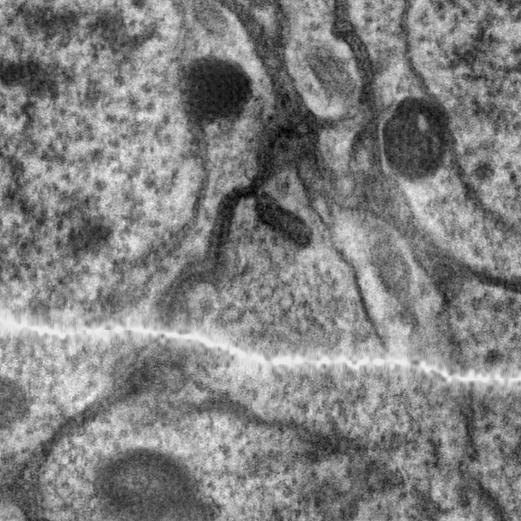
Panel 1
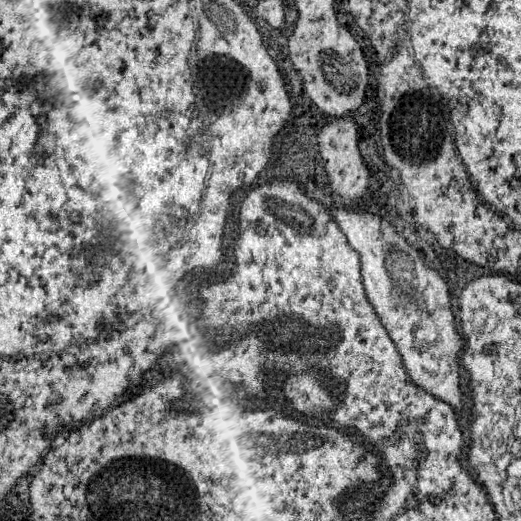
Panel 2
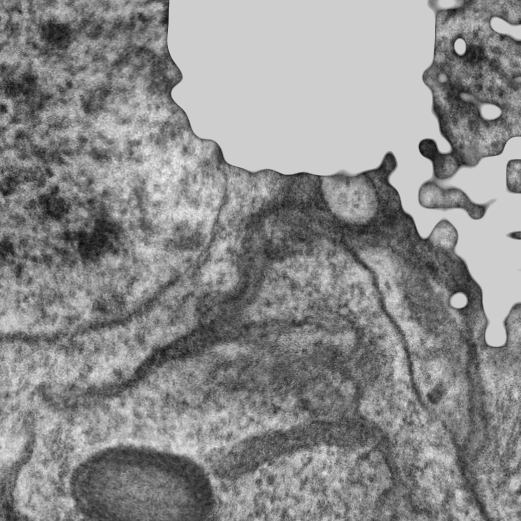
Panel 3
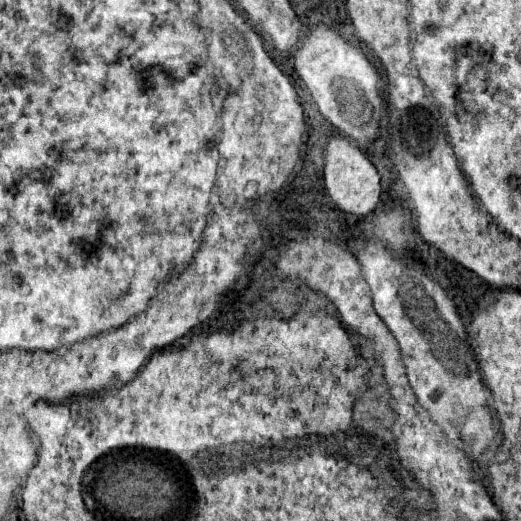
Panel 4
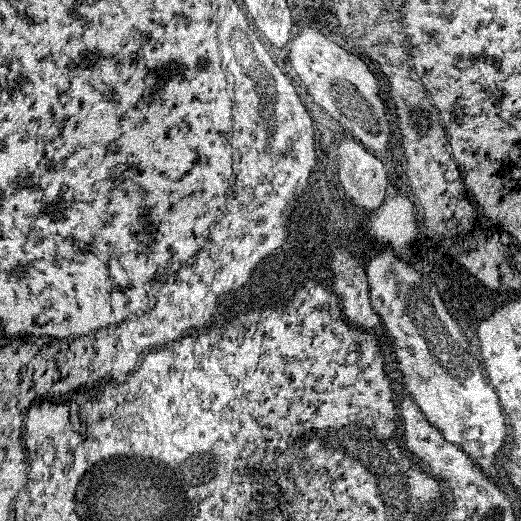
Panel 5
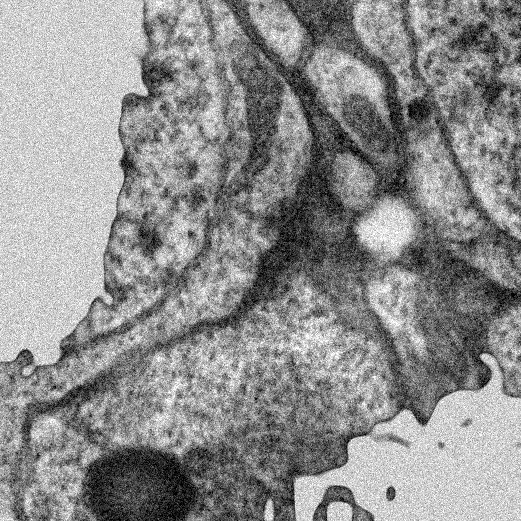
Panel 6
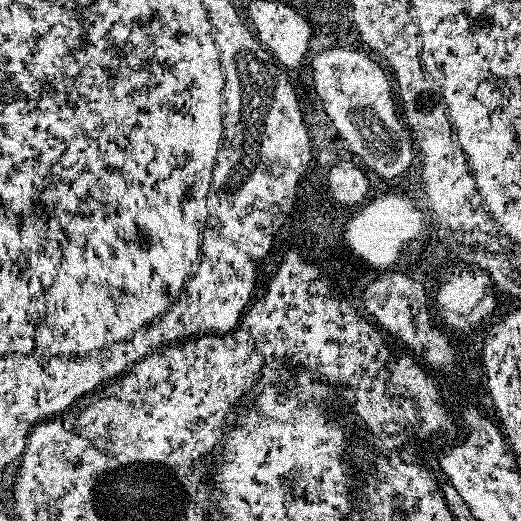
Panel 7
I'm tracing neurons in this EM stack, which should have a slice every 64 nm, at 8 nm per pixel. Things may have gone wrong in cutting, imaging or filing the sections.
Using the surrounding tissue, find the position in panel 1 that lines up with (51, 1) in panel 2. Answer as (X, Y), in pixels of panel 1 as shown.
(51, 8)

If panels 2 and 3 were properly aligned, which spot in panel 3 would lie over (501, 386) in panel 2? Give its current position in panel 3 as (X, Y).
(502, 398)

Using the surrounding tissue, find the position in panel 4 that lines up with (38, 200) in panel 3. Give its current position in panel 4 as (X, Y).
(46, 204)

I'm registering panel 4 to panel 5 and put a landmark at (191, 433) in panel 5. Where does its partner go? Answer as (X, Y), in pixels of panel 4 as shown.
(199, 426)

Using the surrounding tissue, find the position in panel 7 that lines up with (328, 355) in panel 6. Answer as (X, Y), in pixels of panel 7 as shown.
(323, 352)

